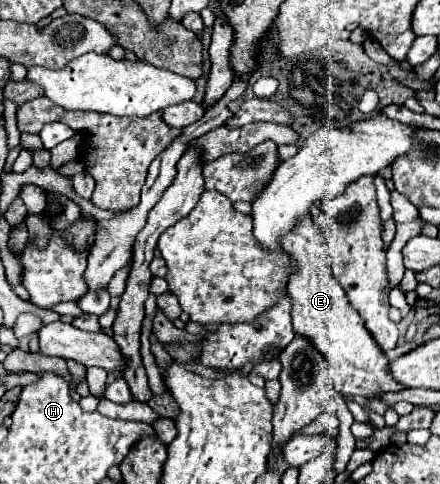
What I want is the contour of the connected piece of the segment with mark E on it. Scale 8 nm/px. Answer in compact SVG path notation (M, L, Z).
M310 215L304 217L304 221L300 221L300 225L296 225L288 237L284 237L282 249L288 251L300 267L294 271L288 283L294 333L312 341L312 345L324 355L336 391L346 395L362 395L366 399L376 399L388 391L402 391L404 385L400 385L388 373L390 361L386 359L384 351L376 345L372 335L368 335L364 319L352 307L338 281L332 277L328 241L322 229L314 225Z

